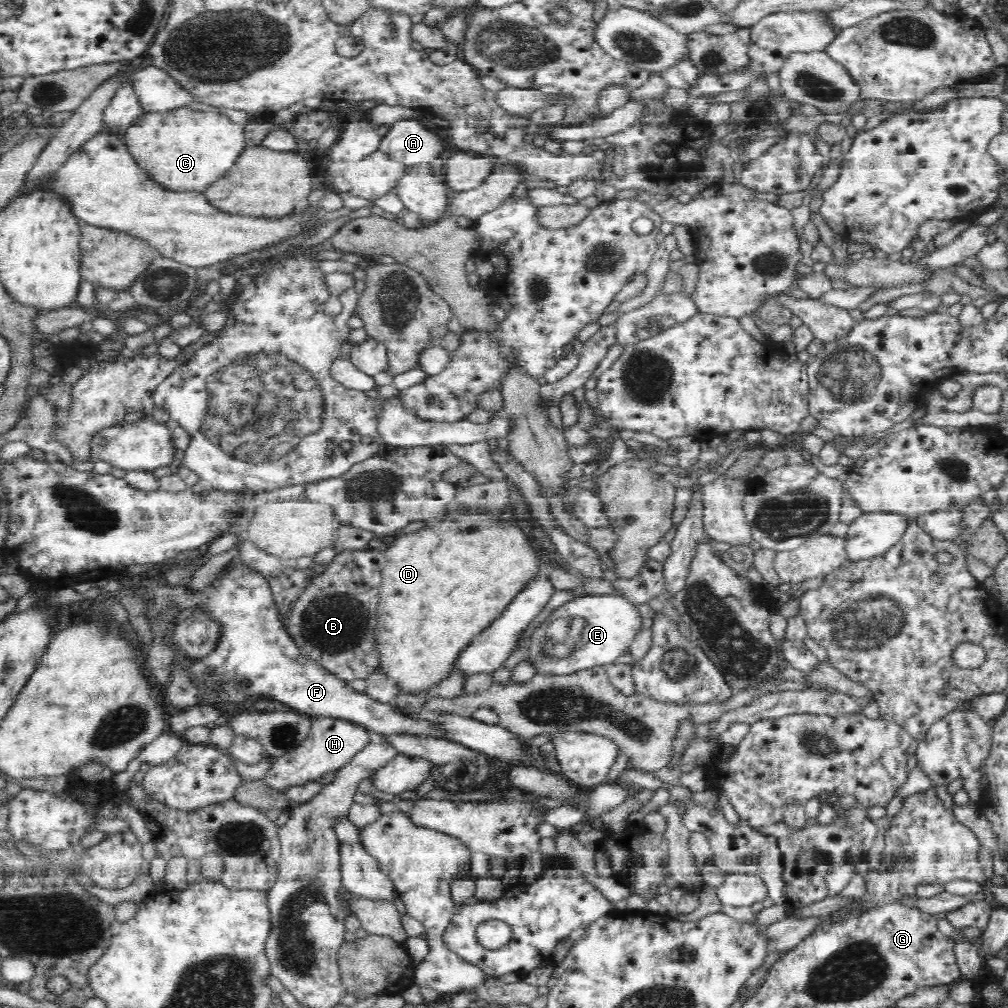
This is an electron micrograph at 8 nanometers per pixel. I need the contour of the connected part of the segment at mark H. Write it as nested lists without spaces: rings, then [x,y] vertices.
[[[316,717],[310,734],[294,750],[291,750],[292,752],[270,759],[272,766],[261,779],[262,791],[282,794],[289,792],[290,788],[330,778],[340,768],[348,765],[358,752],[368,746],[369,742],[370,732],[361,726],[345,720]]]

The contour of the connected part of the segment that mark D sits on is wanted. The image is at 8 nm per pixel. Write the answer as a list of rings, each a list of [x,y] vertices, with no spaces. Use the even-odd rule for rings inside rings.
[[[456,502],[452,504],[450,509],[448,514],[444,516],[444,520],[440,519],[433,522],[431,523],[431,528],[423,528],[416,534],[397,538],[385,552],[386,566],[381,572],[382,582],[378,589],[378,621],[376,628],[374,628],[375,658],[378,661],[379,670],[386,675],[388,680],[395,682],[398,687],[398,694],[426,694],[426,692],[438,688],[456,670],[462,650],[468,648],[473,639],[485,632],[486,628],[492,626],[502,615],[502,612],[506,610],[514,595],[525,586],[526,581],[538,574],[538,562],[542,559],[541,554],[533,551],[527,536],[518,527],[496,526],[496,523],[502,523],[502,521],[491,521],[488,515],[480,516],[462,513],[456,507]]]

